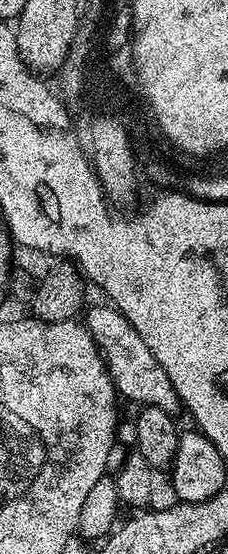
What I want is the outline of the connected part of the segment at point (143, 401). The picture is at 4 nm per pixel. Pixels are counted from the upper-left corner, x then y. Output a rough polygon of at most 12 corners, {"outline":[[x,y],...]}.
{"outline":[[106,302],[84,323],[117,395],[183,411],[164,366]]}

